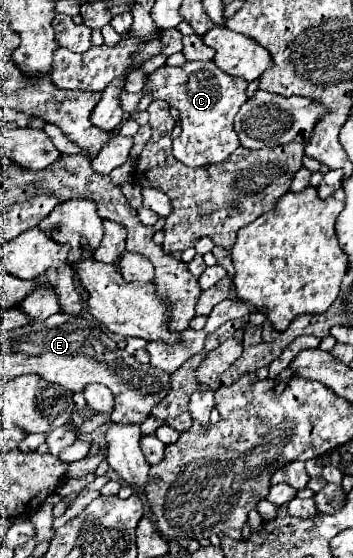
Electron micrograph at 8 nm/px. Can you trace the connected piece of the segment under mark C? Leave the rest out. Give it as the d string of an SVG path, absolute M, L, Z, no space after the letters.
M185 62L179 68L163 66L149 74L145 88L153 98L165 100L181 114L181 134L173 138L173 156L191 168L223 162L239 146L237 132L233 130L233 118L239 106L247 102L247 82L225 74L215 62Z

